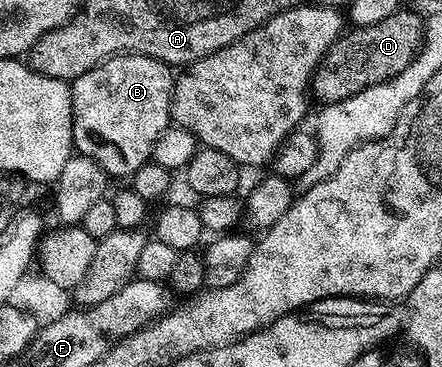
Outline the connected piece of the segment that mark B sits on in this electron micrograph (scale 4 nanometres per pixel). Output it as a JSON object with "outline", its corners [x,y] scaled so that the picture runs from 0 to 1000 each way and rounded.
{"outline":[[[301,147],[253,153],[233,174],[199,191],[199,202],[181,202],[181,213],[158,229],[158,313],[174,422],[208,431],[238,463],[242,482],[301,480],[308,463],[317,463],[317,452],[346,428],[353,376],[362,376],[362,365],[387,346],[385,281],[396,215],[387,177],[353,158]]]}

